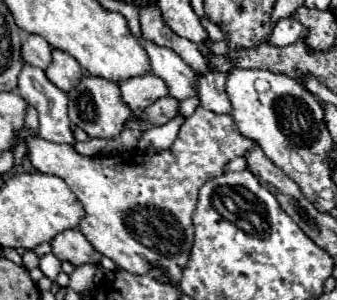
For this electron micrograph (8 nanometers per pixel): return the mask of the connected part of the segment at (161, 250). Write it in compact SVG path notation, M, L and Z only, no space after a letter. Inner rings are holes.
M198 108L190 118L186 118L170 150L164 150L158 154L146 154L146 152L134 150L130 154L116 154L114 158L112 156L84 158L74 150L74 146L48 142L42 136L32 136L26 128L16 130L16 140L26 142L26 156L38 172L58 176L68 184L68 188L84 208L84 216L78 224L78 230L86 236L86 240L94 246L96 252L100 252L102 256L108 256L110 260L116 262L118 268L132 274L144 274L148 272L150 266L158 264L166 268L166 274L162 276L162 280L178 284L182 266L186 266L188 262L190 246L194 240L192 212L194 212L194 202L200 186L208 182L212 176L224 174L226 162L230 162L236 156L242 156L246 150L250 150L250 146L256 146L254 140L242 138L242 134L238 134L238 128L236 126L232 128L232 126L234 126L234 120L230 114L218 116Z

